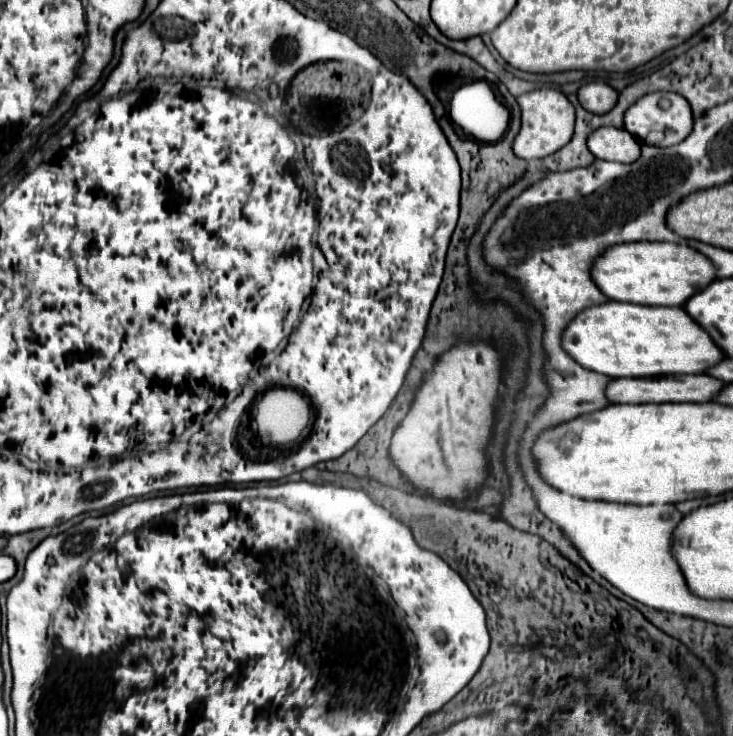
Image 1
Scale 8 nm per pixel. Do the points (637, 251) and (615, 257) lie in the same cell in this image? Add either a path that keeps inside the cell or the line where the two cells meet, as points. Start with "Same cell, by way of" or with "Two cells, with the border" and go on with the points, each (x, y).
Same cell, by way of (626, 252)

